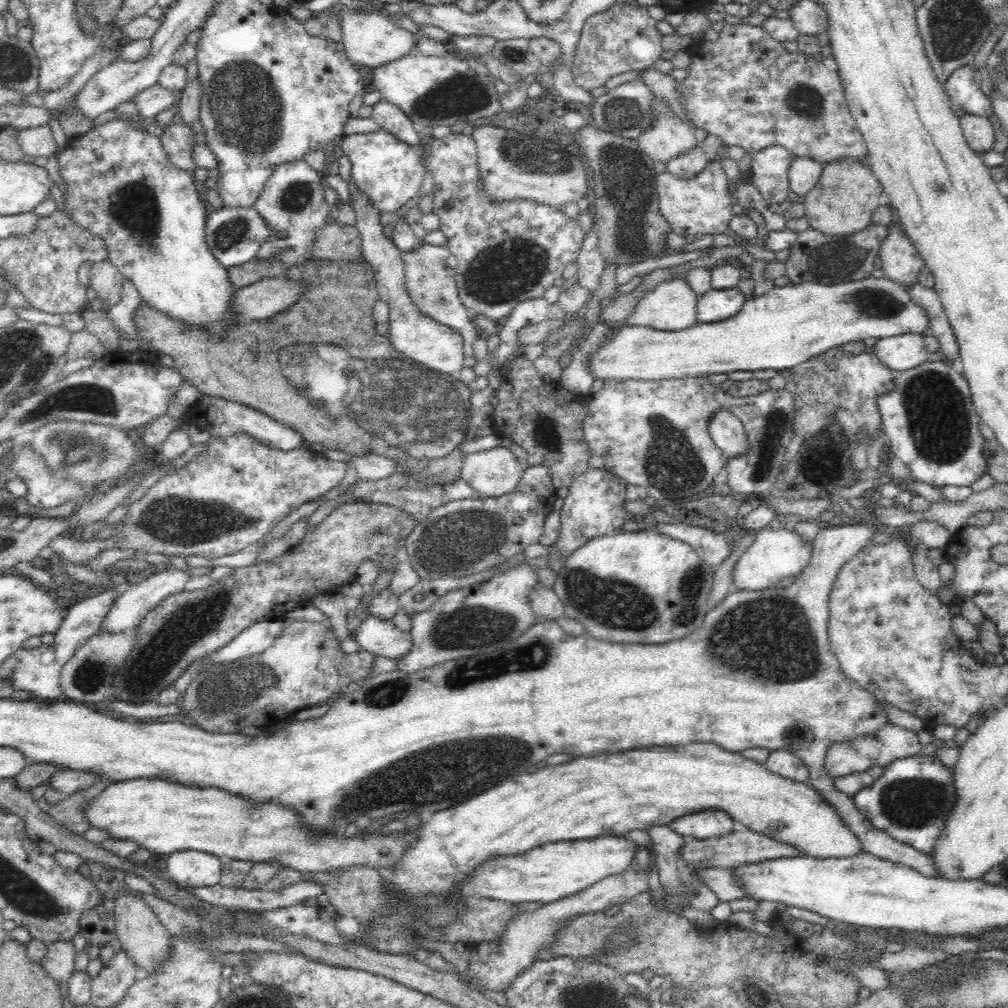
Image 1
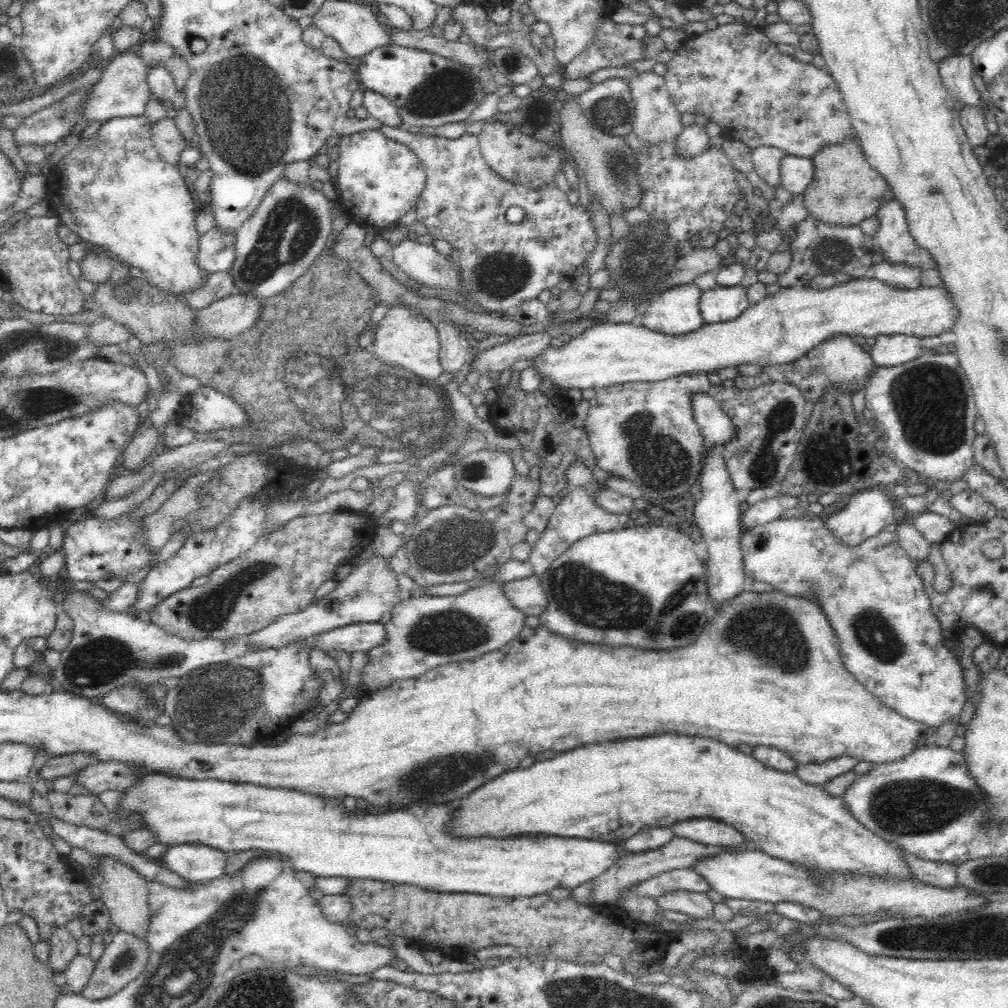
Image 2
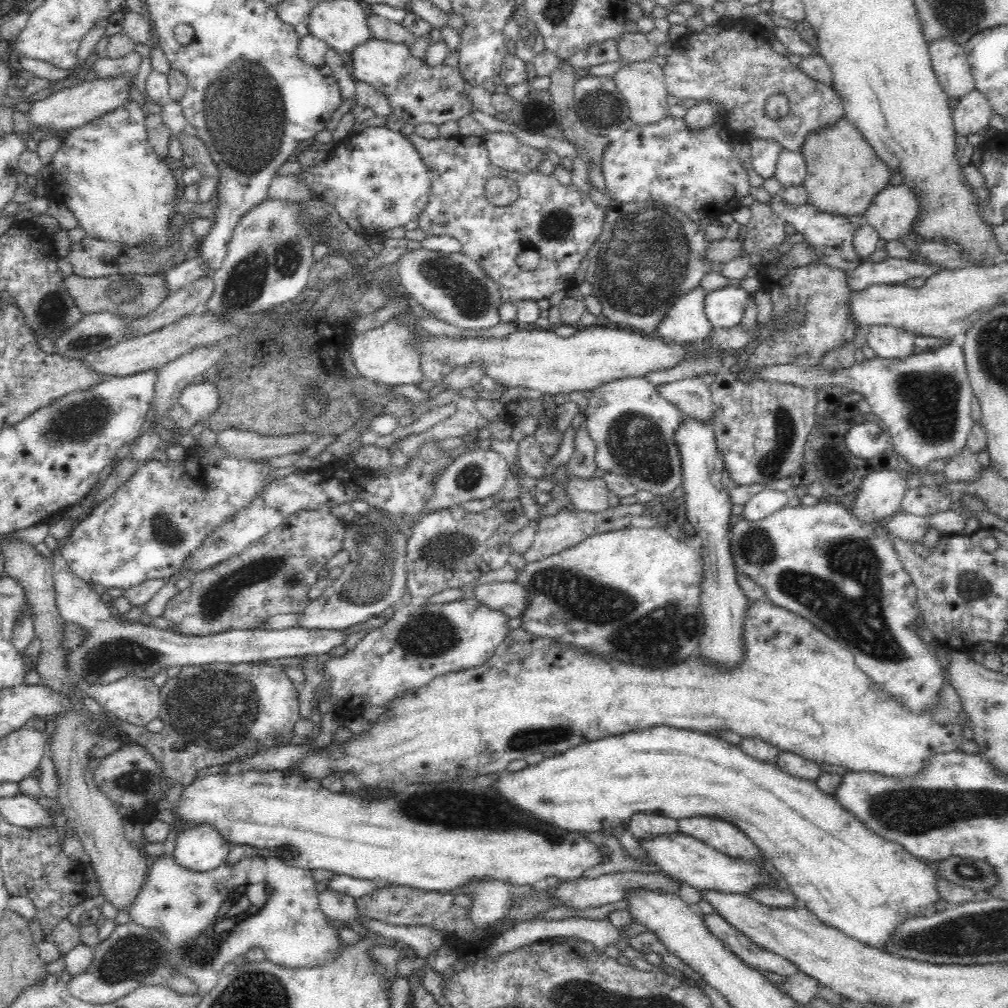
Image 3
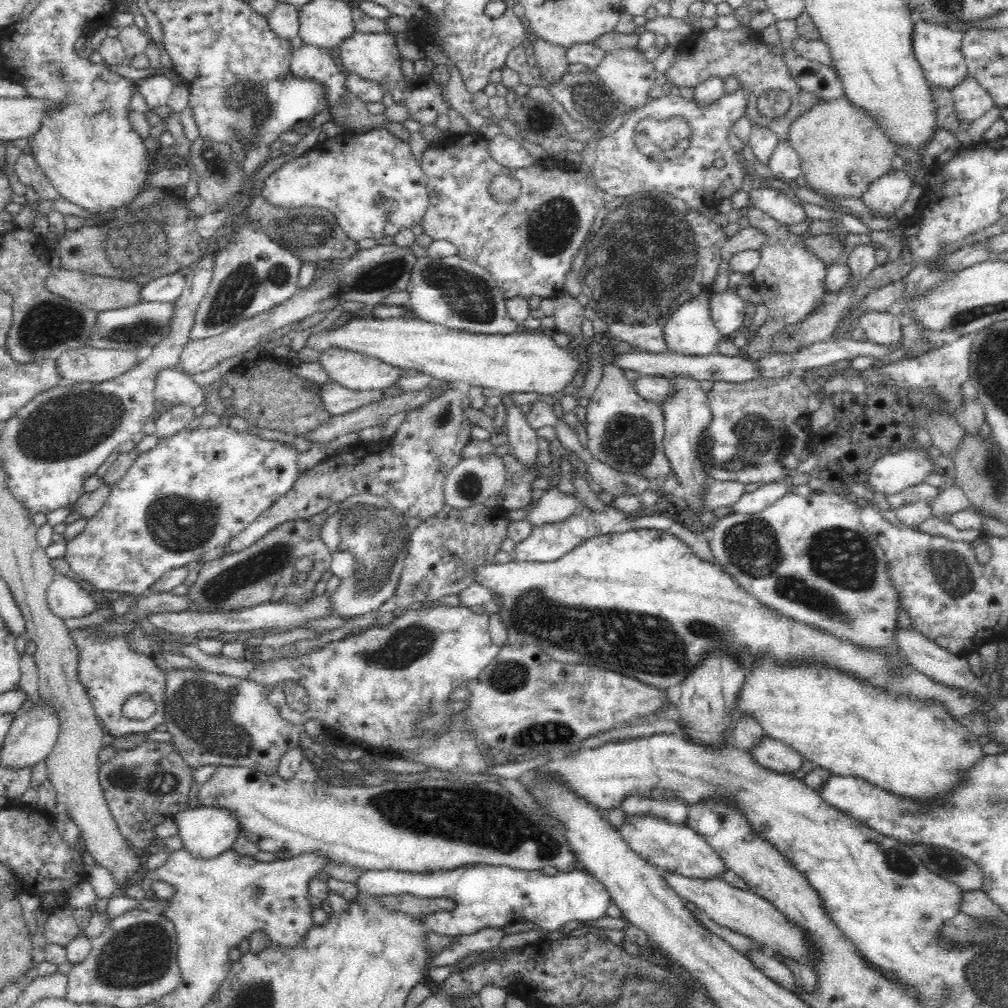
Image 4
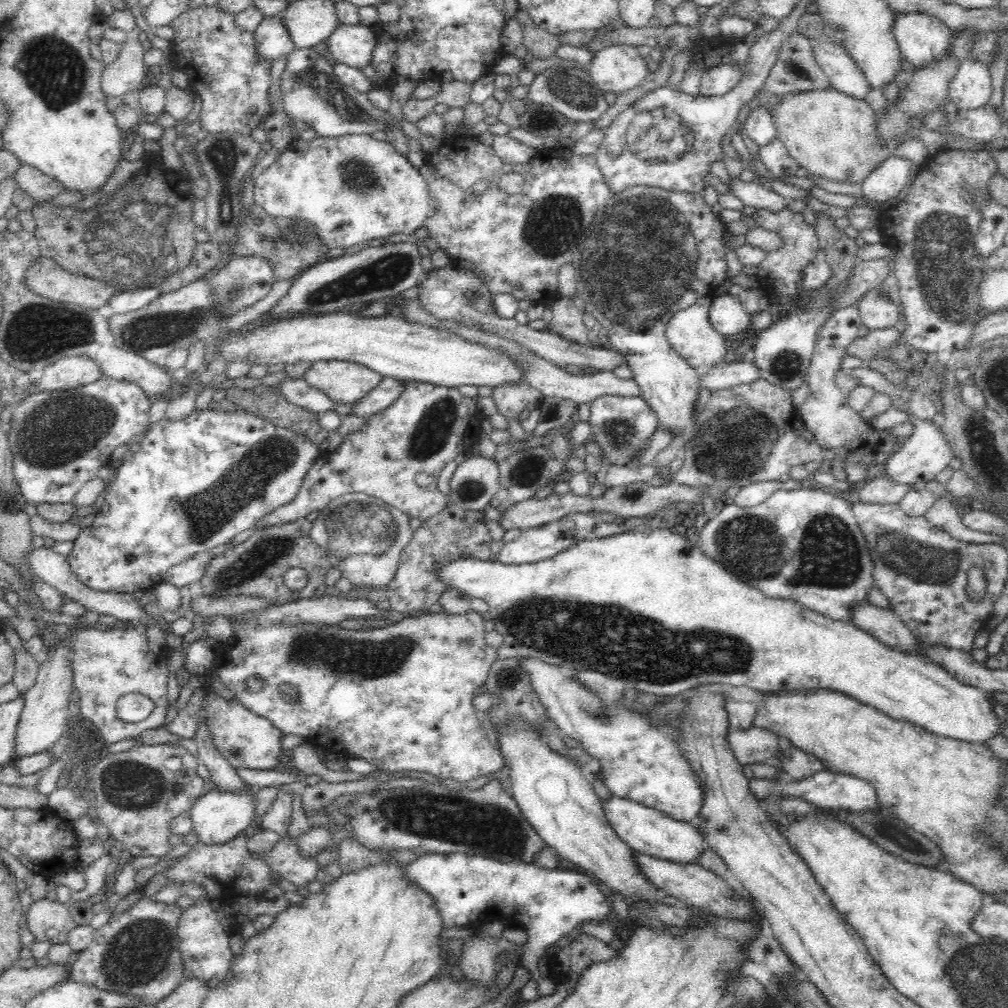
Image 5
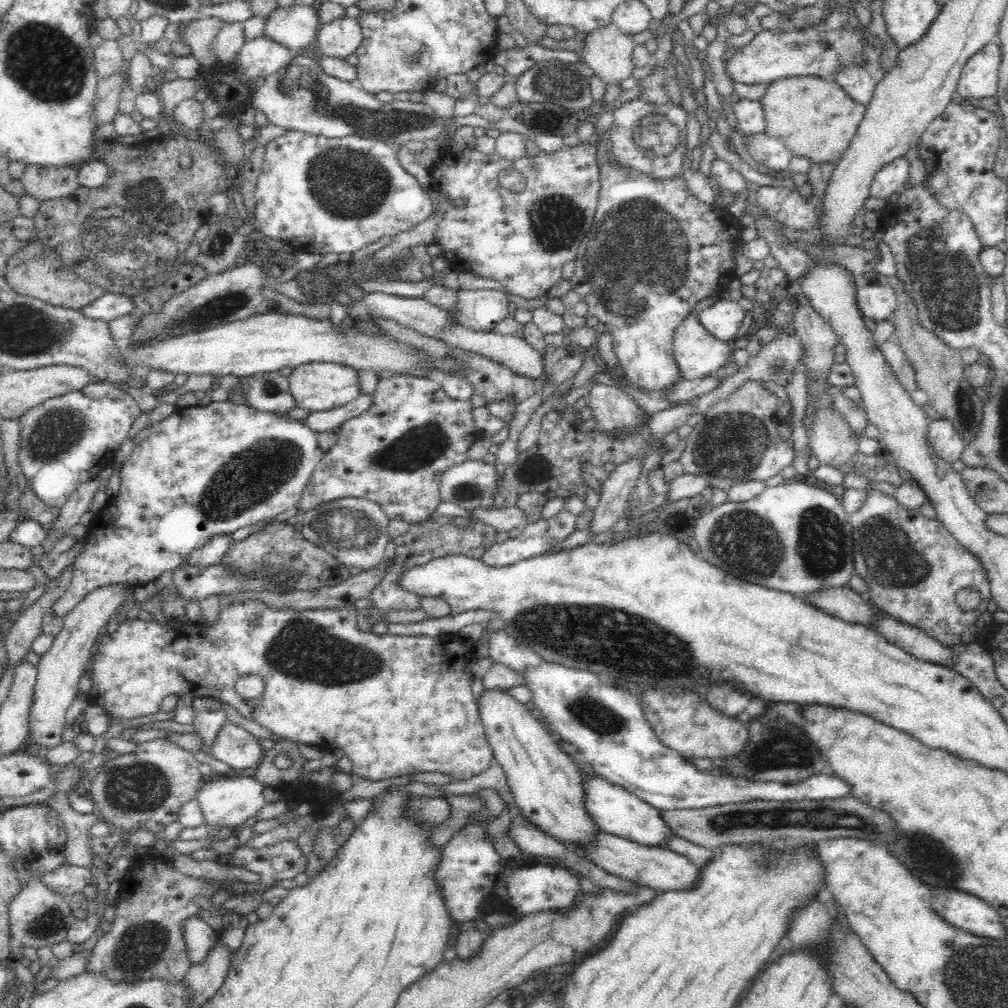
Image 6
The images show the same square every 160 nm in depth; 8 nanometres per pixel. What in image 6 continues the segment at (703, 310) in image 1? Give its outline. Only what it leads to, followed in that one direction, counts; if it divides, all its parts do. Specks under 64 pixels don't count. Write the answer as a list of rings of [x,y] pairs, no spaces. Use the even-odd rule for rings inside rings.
[[[721,299],[698,314],[702,327],[716,339],[732,343],[738,334],[745,311],[735,300]]]

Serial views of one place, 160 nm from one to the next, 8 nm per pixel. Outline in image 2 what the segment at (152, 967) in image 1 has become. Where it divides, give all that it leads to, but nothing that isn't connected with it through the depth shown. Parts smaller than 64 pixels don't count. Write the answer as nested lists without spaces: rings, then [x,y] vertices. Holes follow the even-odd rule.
[[[108,855],[98,856],[98,872],[100,874],[97,881],[101,889],[101,901],[108,907],[111,920],[119,930],[122,932],[129,932],[139,936],[140,938],[146,937],[146,928],[150,924],[150,911],[148,911],[147,894],[148,889],[146,888],[146,879],[140,876],[129,864],[124,864],[121,860],[116,857]]]

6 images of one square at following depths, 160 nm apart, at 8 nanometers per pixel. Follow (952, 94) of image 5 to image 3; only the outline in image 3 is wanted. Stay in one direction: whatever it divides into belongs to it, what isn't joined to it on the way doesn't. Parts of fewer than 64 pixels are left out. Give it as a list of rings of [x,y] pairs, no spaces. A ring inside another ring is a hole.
[[[978,89],[970,90],[961,96],[958,105],[952,110],[952,124],[955,132],[962,136],[976,134],[988,128],[993,110],[989,100]]]

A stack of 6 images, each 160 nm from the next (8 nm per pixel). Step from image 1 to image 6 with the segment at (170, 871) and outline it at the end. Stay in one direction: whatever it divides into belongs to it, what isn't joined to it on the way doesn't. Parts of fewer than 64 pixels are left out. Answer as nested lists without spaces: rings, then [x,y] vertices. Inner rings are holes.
[[[218,776],[206,779],[197,794],[205,824],[230,829],[245,827],[249,823],[249,819],[252,819],[256,812],[267,804],[263,790],[264,785],[250,776],[236,776],[236,778]]]

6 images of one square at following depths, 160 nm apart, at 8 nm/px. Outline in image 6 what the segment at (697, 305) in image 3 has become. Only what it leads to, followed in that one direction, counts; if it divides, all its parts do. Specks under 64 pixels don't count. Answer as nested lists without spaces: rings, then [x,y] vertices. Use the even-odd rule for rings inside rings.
[[[698,316],[686,317],[673,335],[672,353],[681,379],[706,378],[730,364],[731,343],[710,335]]]

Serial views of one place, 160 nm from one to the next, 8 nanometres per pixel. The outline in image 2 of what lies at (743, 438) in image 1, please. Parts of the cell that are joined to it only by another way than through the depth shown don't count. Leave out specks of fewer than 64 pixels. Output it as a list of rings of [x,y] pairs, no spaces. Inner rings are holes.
[[[707,392],[692,394],[690,407],[705,445],[722,445],[734,436],[734,425],[730,423],[730,419],[722,411],[718,402]]]

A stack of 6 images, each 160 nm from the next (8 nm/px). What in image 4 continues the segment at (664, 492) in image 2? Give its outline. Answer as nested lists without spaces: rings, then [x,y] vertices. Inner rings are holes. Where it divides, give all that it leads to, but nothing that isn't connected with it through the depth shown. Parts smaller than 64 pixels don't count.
[[[604,364],[601,381],[587,405],[587,449],[596,460],[609,464],[612,470],[633,472],[652,480],[659,478],[660,485],[671,473],[671,466],[664,455],[664,415],[659,403],[644,400],[626,379],[624,370]]]

